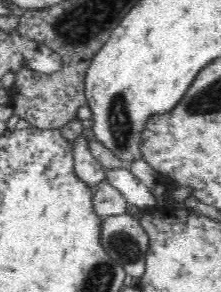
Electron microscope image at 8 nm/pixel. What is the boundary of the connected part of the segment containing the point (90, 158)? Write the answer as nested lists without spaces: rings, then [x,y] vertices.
[[[77,136],[73,142],[74,172],[90,188],[94,189],[98,184],[106,181],[107,171],[95,159],[89,147],[89,140]]]

